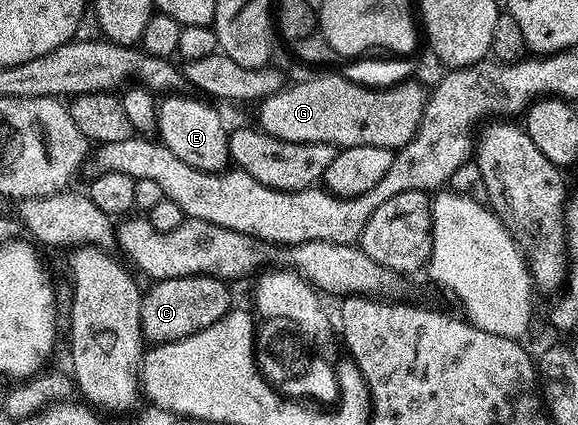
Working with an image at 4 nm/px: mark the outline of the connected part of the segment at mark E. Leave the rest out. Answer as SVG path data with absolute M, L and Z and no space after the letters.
M170 93L166 100L158 103L158 130L157 138L180 161L192 165L201 171L221 171L228 163L228 131L222 128L222 119L218 111L205 98L189 99L182 93Z

